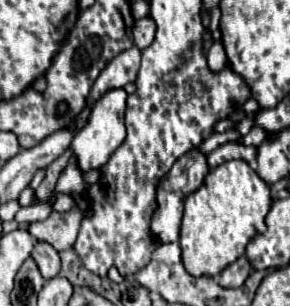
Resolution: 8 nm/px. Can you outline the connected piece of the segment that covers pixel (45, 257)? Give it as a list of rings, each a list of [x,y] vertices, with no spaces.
[[[36,243],[32,257],[34,257],[34,261],[36,261],[36,265],[38,265],[38,269],[46,281],[54,279],[60,273],[60,257],[52,245]]]

